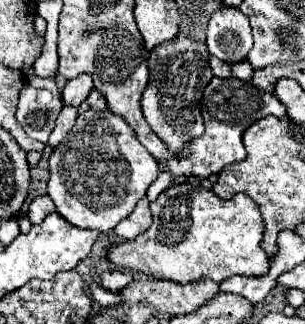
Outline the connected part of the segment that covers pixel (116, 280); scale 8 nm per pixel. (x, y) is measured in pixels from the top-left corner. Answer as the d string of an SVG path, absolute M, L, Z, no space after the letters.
M103 271L99 279L101 279L101 287L107 291L121 291L125 285L133 281L129 273L121 273L121 271Z

